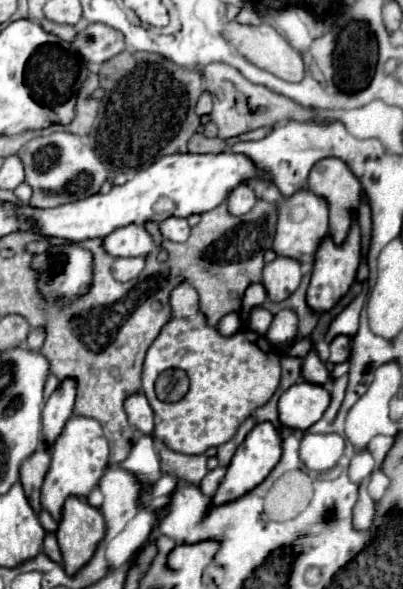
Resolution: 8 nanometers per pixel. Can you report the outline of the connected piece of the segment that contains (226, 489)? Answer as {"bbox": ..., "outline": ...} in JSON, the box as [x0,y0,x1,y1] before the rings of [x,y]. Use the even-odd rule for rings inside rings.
{"bbox":[214,422,282,504],"outline":[[[260,422],[252,428],[252,432],[246,436],[246,440],[238,446],[230,466],[228,466],[228,472],[218,488],[218,492],[214,494],[214,504],[224,504],[224,502],[230,502],[230,500],[236,500],[240,496],[244,496],[246,492],[250,492],[254,486],[258,486],[268,474],[270,470],[278,464],[280,460],[280,454],[282,454],[282,438],[280,438],[280,430],[272,424],[272,422]]]}

